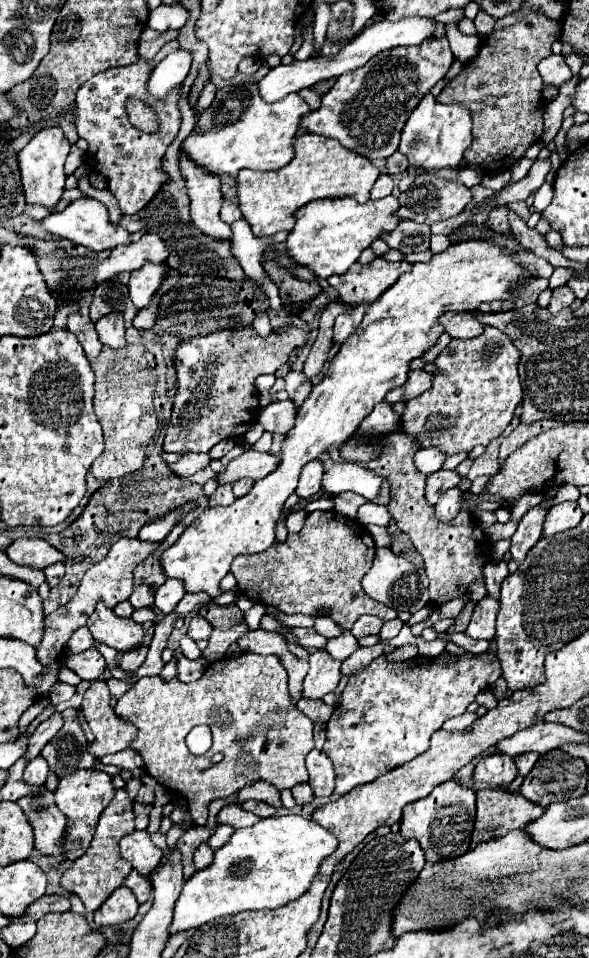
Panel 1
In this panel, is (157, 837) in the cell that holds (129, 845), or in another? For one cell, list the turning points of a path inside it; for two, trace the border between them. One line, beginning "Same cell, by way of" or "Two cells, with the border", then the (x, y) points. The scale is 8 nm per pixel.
Two cells, with the border (151, 834), (150, 838), (153, 844), (155, 844), (155, 846), (158, 846), (163, 851), (163, 856), (158, 866)

